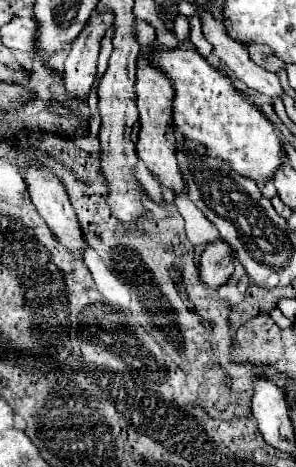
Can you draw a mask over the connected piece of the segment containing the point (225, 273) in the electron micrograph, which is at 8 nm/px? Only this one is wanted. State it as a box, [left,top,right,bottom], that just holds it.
[200,238,234,288]

